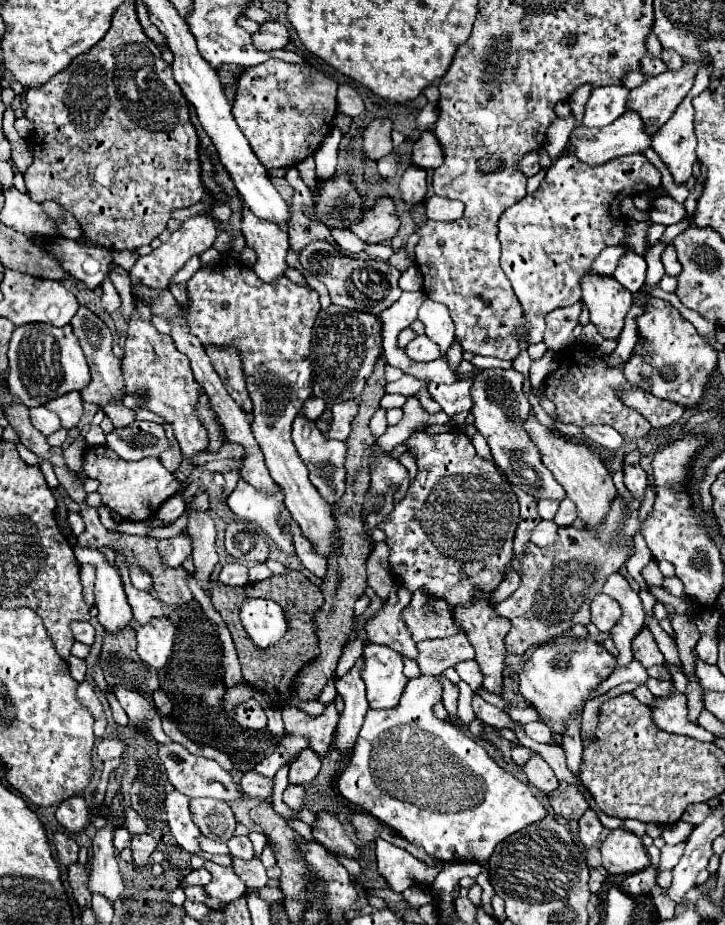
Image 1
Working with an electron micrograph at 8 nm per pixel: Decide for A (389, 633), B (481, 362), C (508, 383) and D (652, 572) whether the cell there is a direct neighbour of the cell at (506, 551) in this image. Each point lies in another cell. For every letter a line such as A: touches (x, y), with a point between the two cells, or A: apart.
A: touches (404, 586)
B: apart
C: touches (503, 473)
D: apart

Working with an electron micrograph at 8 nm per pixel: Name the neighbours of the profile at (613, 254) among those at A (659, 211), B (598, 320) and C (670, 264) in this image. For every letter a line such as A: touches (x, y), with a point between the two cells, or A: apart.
A: apart
B: touches (600, 274)
C: apart

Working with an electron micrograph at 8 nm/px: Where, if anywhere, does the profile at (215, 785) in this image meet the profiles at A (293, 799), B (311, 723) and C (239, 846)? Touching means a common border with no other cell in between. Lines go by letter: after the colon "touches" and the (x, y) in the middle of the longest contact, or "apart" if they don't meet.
A: apart
B: apart
C: apart

